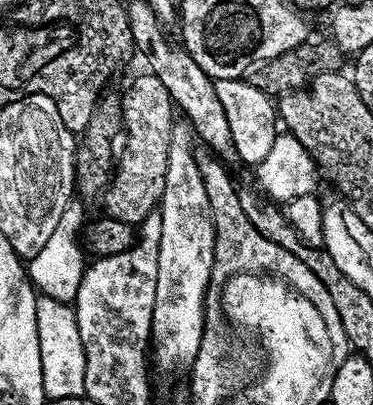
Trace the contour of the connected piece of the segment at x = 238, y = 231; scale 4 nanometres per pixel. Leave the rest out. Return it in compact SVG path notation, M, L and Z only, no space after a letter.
M202 154L197 157L199 162L199 172L202 174L202 180L205 183L206 198L210 198L210 210L212 211L212 221L214 222L214 234L216 241L214 242L214 266L210 270L210 282L208 283L208 293L204 295L204 307L208 312L212 312L212 324L221 324L220 312L218 311L217 299L220 292L220 281L224 280L227 273L235 272L236 268L240 270L240 274L248 274L250 270L264 270L272 281L282 282L282 286L286 286L284 282L290 279L297 288L297 292L305 296L315 307L323 313L324 323L330 333L332 340L332 362L337 365L351 355L352 347L349 339L346 338L346 332L342 327L342 318L339 317L338 310L335 309L335 303L331 300L331 295L326 286L322 285L318 276L310 270L309 266L302 262L300 258L295 258L294 254L290 254L290 250L285 247L278 246L276 242L270 242L270 238L262 238L262 234L258 234L258 230L254 230L254 226L250 222L250 218L246 218L246 210L242 210L242 202L237 185L232 185L232 180L225 168L227 168L219 159L210 154Z

